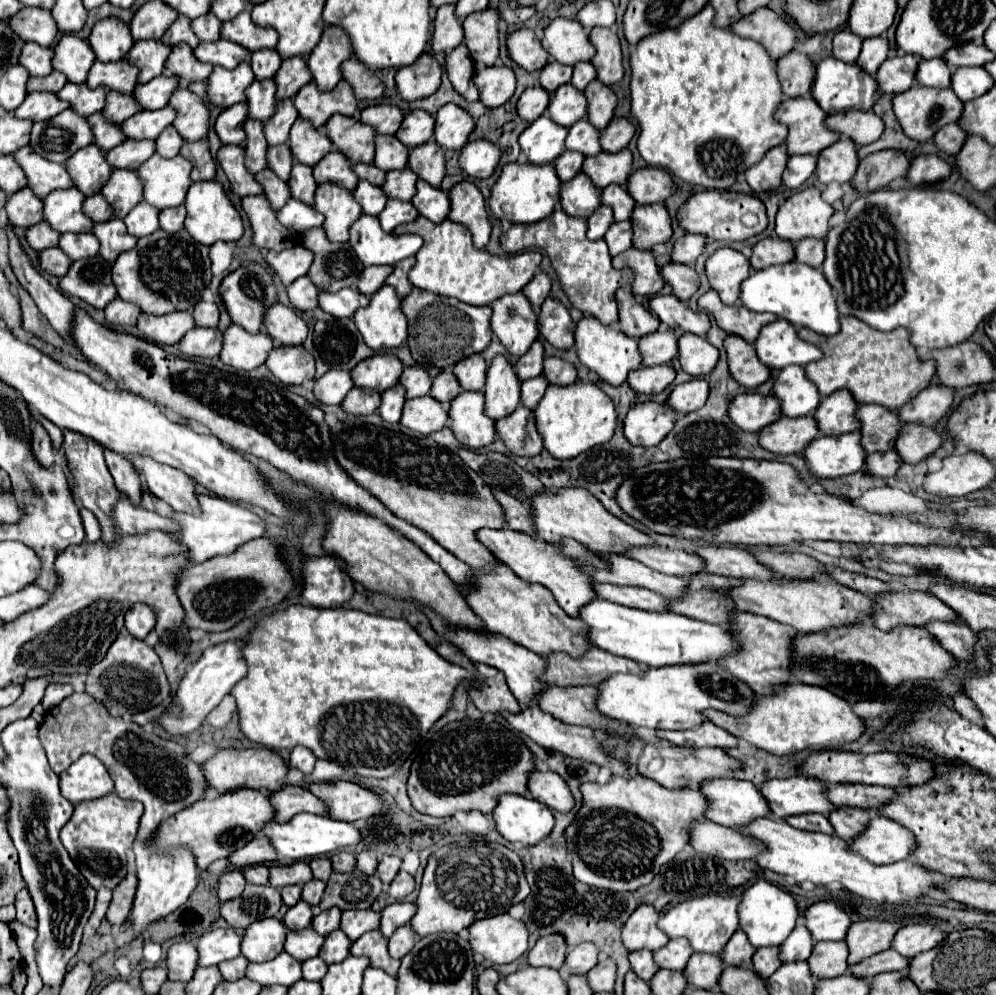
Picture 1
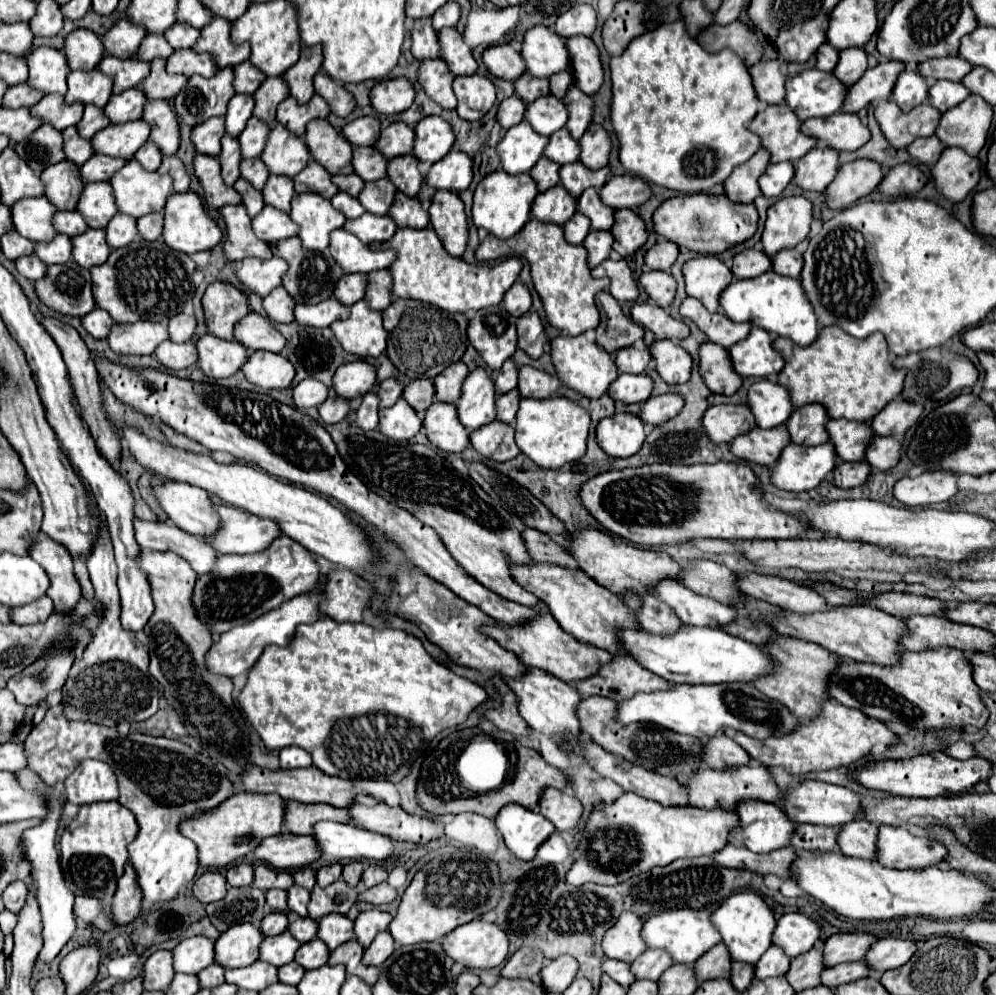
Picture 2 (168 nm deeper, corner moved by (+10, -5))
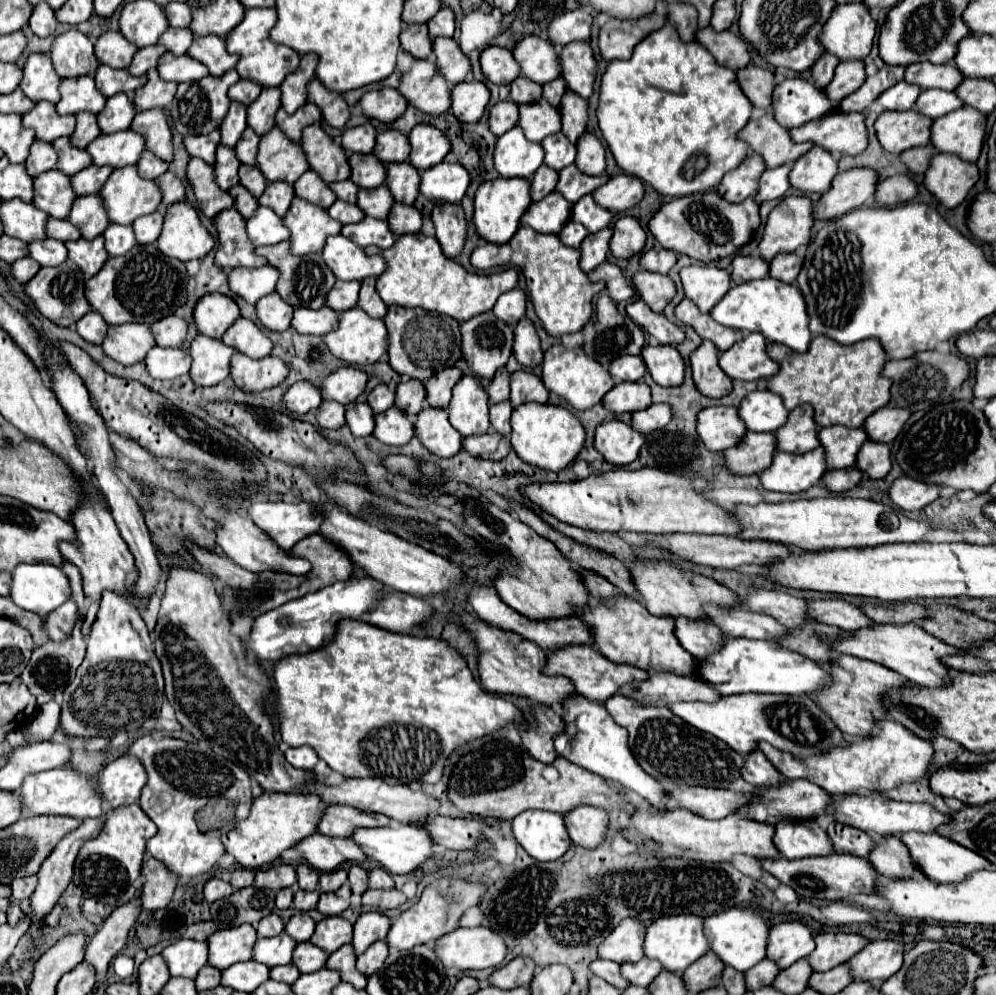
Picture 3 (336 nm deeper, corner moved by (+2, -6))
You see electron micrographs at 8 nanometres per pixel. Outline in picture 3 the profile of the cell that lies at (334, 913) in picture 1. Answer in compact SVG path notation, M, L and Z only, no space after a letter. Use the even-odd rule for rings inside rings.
M301 912L295 914L287 924L285 924L285 932L295 940L295 942L305 942L311 940L313 932L315 932L315 922L309 914Z

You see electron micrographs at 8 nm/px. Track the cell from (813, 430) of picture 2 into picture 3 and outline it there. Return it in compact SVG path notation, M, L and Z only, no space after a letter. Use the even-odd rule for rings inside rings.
M801 404L791 410L785 428L777 430L777 450L809 452L819 446L819 426L813 416L811 404Z

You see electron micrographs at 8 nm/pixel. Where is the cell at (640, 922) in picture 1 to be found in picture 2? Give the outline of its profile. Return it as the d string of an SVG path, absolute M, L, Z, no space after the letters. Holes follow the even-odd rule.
M621 913L621 917L611 929L607 929L601 941L605 957L633 963L647 949L647 945L641 941L641 925L643 923L635 913Z

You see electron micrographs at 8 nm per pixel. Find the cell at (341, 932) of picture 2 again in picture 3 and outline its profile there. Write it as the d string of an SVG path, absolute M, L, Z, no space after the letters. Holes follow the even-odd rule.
M341 916L323 918L317 924L315 934L311 938L311 942L323 948L327 954L339 950L343 944L349 944L351 940L353 940L353 924Z

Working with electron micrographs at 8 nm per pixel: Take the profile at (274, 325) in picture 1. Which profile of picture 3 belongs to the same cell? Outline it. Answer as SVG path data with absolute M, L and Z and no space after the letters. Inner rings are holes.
M239 318L221 338L225 344L237 348L241 354L251 358L265 358L273 350L273 342L265 336L265 332L249 318Z

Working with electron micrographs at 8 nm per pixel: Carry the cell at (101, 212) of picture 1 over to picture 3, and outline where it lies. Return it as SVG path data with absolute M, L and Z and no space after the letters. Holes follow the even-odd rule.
M49 218L47 222L47 230L49 230L49 236L51 238L57 238L57 240L79 240L81 238L81 232L67 220L59 220L59 218Z

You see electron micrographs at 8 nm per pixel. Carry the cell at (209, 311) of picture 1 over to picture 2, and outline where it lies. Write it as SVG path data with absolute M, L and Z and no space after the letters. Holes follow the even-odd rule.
M179 313L177 317L169 319L169 341L173 343L185 343L193 337L195 331L195 317L187 315L187 313Z

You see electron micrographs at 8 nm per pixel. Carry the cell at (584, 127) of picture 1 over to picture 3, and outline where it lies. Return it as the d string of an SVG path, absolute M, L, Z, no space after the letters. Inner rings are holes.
M561 132L547 136L541 142L541 146L545 148L545 164L557 172L575 162L575 154L577 154L575 144L565 140L565 134L561 134Z

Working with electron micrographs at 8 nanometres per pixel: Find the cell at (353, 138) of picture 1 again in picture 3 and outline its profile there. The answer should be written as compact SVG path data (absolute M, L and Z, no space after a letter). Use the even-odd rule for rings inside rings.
M311 124L303 130L301 146L307 154L311 170L317 170L327 184L351 178L351 166L347 162L349 154L333 142L321 124Z

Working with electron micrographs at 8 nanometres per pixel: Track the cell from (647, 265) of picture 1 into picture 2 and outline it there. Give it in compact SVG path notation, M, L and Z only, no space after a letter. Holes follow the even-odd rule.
M605 259L601 263L601 267L605 269L605 275L611 279L611 285L609 285L609 293L619 301L635 301L637 295L639 295L639 289L637 289L637 283L633 279L633 273L629 269L629 265L623 261L623 259Z

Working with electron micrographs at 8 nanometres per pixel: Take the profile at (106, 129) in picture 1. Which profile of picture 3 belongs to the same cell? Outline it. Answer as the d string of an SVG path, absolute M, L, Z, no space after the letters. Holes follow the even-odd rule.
M65 136L65 138L57 138L53 142L55 150L59 152L59 162L57 162L57 168L61 168L61 172L73 176L77 172L81 172L83 168L91 166L91 156L87 150L81 150L81 148L75 148L71 144L71 140Z

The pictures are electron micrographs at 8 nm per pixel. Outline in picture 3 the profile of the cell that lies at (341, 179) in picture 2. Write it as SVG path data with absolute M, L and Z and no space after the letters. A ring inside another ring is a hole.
M343 180L343 182L333 182L331 184L333 192L337 194L339 200L345 200L345 202L357 202L357 190L359 186L355 186L353 180Z

